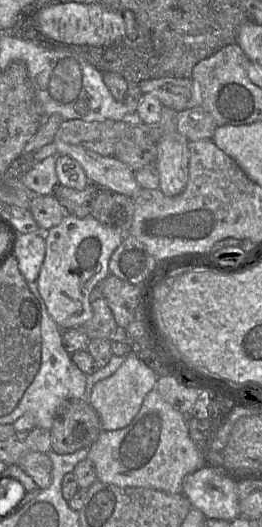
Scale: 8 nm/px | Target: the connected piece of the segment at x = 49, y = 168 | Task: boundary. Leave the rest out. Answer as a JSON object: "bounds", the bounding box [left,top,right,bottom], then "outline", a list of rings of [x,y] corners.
{"bounds":[19,154,59,195],"outline":[[[55,154],[38,162],[19,178],[20,181],[34,194],[52,195],[55,186],[59,185],[55,171],[59,156]]]}

